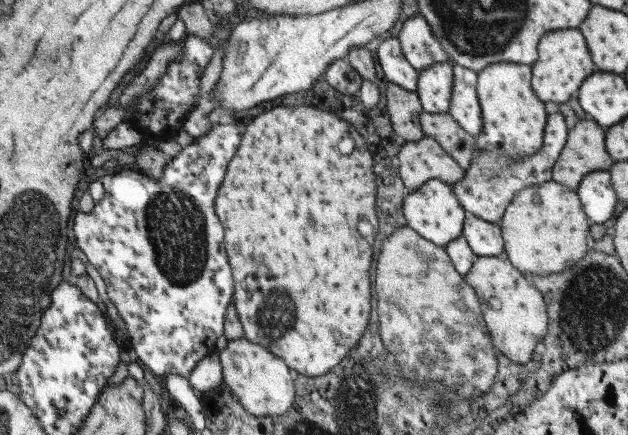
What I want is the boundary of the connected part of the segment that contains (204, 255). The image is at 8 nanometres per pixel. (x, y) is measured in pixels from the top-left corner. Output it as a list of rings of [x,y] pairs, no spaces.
[[[235,122],[230,124],[218,124],[211,128],[210,132],[195,138],[193,143],[187,145],[177,156],[171,158],[169,165],[164,169],[163,177],[156,180],[141,172],[133,172],[131,170],[122,170],[115,174],[109,173],[101,178],[105,193],[103,199],[95,204],[95,208],[91,212],[84,213],[77,211],[75,222],[73,222],[73,230],[77,246],[86,254],[88,260],[103,278],[109,299],[115,304],[120,317],[125,323],[128,330],[126,338],[138,355],[139,360],[143,362],[149,370],[152,370],[163,381],[172,374],[183,375],[188,377],[193,371],[193,367],[201,361],[201,359],[211,355],[216,350],[215,342],[217,338],[224,334],[224,320],[226,317],[227,307],[233,300],[235,279],[232,277],[231,265],[229,257],[225,251],[224,228],[221,222],[215,216],[214,200],[219,193],[223,178],[225,178],[227,164],[233,158],[233,154],[237,152],[239,144],[241,144],[241,136]]]

